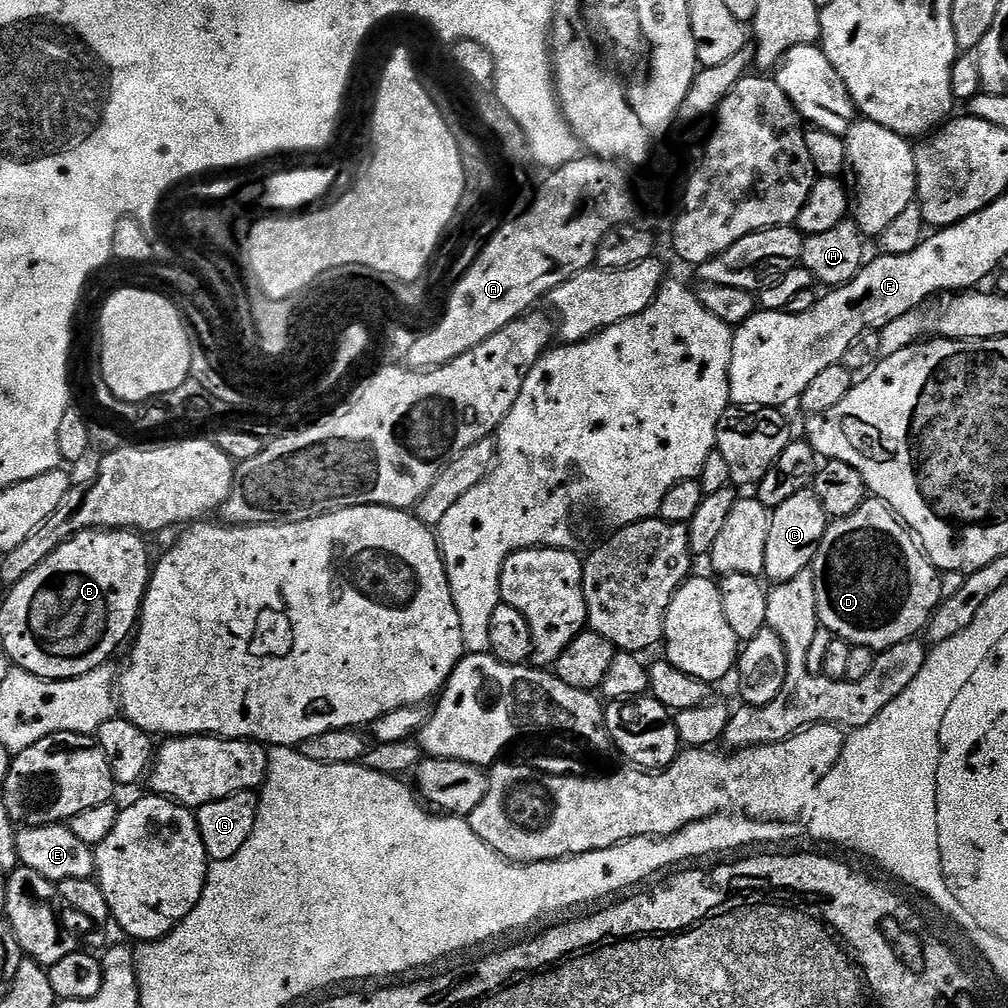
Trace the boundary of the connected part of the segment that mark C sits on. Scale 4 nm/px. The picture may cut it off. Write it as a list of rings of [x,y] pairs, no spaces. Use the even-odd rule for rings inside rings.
[[[810,490],[794,494],[794,498],[786,498],[782,506],[771,509],[770,530],[766,534],[766,566],[764,576],[769,581],[784,584],[790,578],[809,571],[812,559],[826,534],[830,517],[822,510],[822,502]]]

